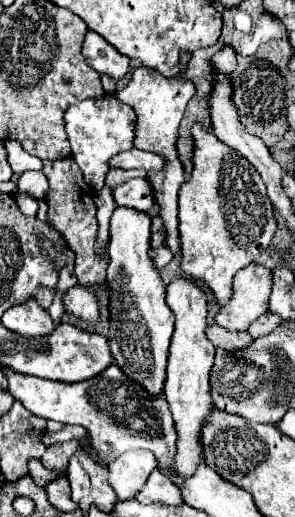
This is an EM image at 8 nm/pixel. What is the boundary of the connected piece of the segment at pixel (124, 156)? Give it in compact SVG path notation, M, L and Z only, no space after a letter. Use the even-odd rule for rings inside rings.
M129 149L129 151L121 151L113 157L113 161L109 161L109 167L119 167L119 169L145 169L145 171L161 171L161 157L141 151L141 149Z

